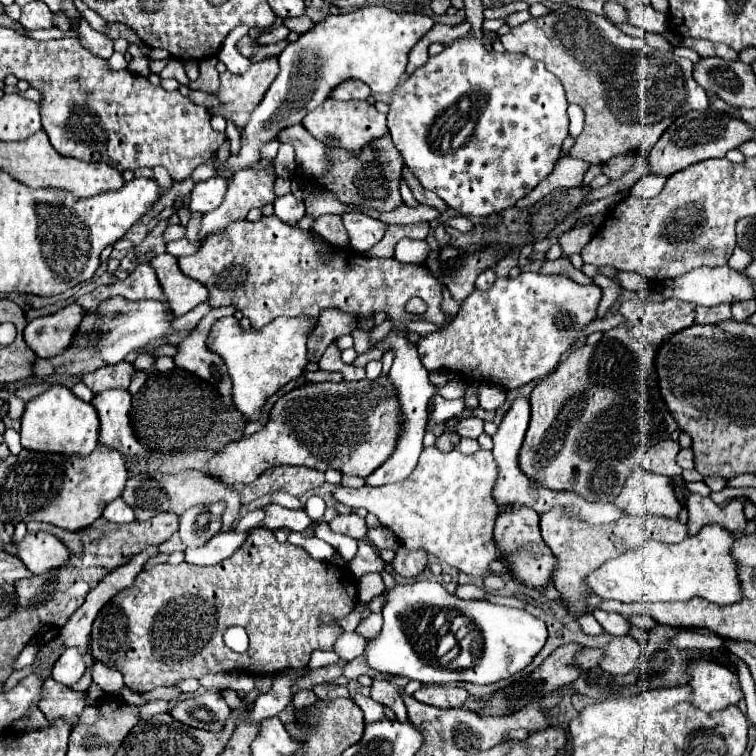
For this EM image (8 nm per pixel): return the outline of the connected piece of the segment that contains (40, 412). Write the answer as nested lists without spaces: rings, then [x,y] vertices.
[[[52,384],[48,390],[26,402],[22,414],[22,446],[38,452],[58,452],[58,454],[78,454],[88,456],[98,444],[98,414],[90,402],[80,400],[70,388],[62,384]]]

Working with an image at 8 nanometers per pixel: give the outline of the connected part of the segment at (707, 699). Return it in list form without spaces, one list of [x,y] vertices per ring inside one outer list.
[[[708,660],[692,662],[690,686],[694,688],[692,694],[694,706],[700,706],[706,712],[734,706],[744,698],[738,674],[718,662]]]

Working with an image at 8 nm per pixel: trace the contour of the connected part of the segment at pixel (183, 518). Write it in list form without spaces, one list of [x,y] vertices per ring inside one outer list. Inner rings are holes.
[[[224,500],[210,506],[198,504],[180,514],[180,538],[186,546],[200,546],[208,542],[222,528]]]

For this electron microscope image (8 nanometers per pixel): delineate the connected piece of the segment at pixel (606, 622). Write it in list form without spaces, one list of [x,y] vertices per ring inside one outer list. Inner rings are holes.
[[[594,610],[594,618],[598,620],[598,624],[604,628],[606,634],[612,634],[612,636],[622,636],[622,634],[628,634],[630,632],[630,622],[616,614],[616,612],[602,612],[602,610]]]

